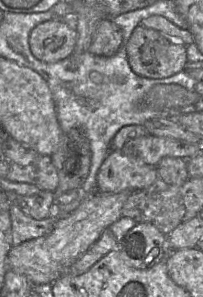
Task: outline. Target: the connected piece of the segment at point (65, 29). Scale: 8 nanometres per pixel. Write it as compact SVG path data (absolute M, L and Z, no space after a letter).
M52 19L32 29L29 45L37 59L46 63L55 63L74 53L77 38L76 30L64 20Z

